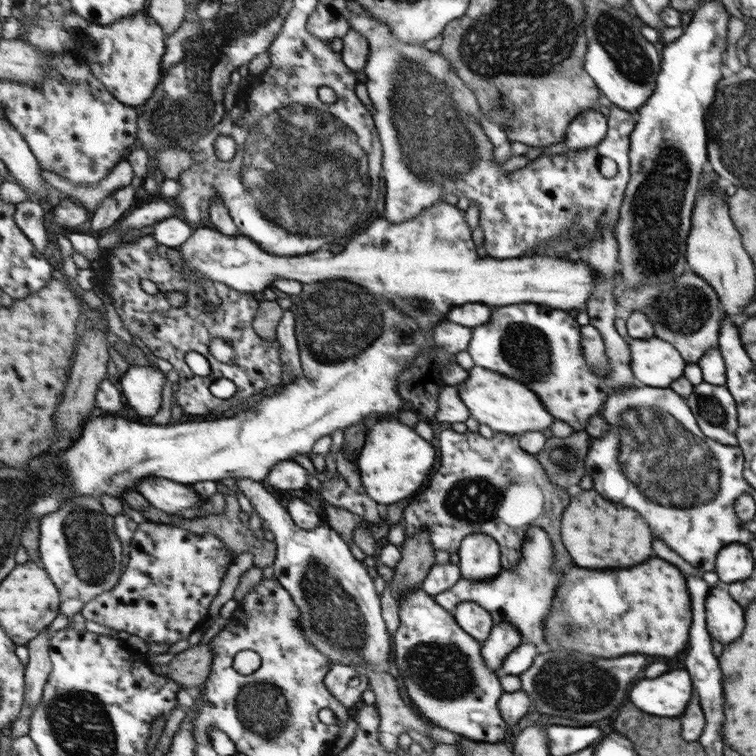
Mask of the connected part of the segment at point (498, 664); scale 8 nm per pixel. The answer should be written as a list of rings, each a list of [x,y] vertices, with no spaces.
[[[510,621],[492,623],[490,635],[482,644],[482,657],[486,661],[486,667],[500,673],[506,656],[522,643],[522,634]]]

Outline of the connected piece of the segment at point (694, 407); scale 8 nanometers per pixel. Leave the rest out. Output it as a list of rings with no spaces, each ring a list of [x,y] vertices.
[[[702,382],[686,398],[700,430],[712,440],[728,446],[738,446],[736,440],[738,418],[735,397],[725,385]]]

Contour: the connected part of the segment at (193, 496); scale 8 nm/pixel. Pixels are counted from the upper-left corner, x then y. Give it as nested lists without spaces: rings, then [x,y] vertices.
[[[150,475],[140,479],[138,491],[156,508],[180,516],[185,508],[200,508],[202,497],[190,486]]]

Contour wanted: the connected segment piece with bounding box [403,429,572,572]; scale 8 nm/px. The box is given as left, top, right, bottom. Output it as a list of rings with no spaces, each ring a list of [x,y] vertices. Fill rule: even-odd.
[[[445,429],[438,434],[438,446],[442,452],[440,468],[432,476],[428,488],[420,496],[410,500],[403,512],[403,524],[408,526],[410,534],[426,528],[433,550],[444,550],[450,554],[457,553],[466,536],[474,533],[489,535],[500,546],[501,565],[505,570],[513,570],[522,561],[526,530],[529,527],[538,526],[546,532],[554,546],[558,542],[558,548],[553,548],[553,568],[562,572],[572,568],[572,558],[560,542],[560,518],[564,508],[570,502],[570,494],[567,490],[562,490],[550,482],[544,466],[540,466],[541,461],[521,447],[516,435],[494,433],[492,438],[485,438],[478,431],[466,430],[464,433],[458,433],[453,429]]]

